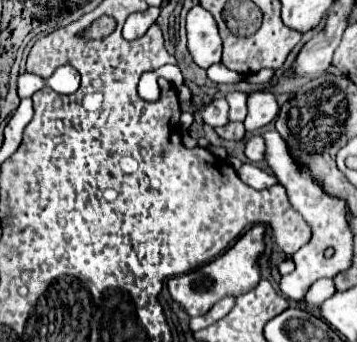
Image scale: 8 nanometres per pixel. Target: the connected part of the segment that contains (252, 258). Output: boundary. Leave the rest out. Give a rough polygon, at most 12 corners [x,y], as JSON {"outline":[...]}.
{"outline":[[264,226],[244,232],[200,270],[170,278],[188,316],[250,292]]}

